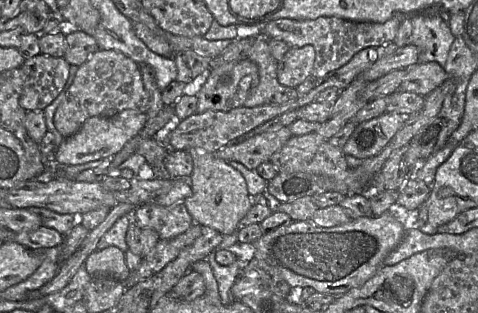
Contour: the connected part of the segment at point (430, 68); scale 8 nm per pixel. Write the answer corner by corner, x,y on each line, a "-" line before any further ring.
436,62
417,63
408,68
397,91
413,92
424,97
448,78
447,72

